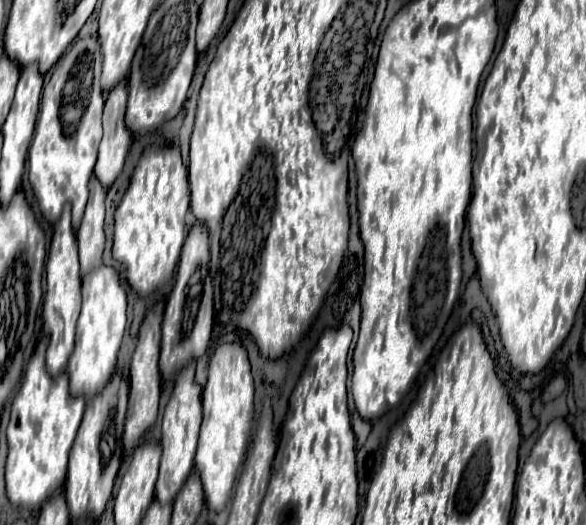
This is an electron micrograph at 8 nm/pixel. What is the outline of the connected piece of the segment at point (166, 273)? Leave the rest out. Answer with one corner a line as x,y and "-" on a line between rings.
151,145
143,151
137,161
137,167
131,175
129,189
125,191
117,211
115,211
115,235
113,235
113,257
125,265
125,275
129,285
139,295
149,295
159,285
167,283
177,267
183,239
187,235
185,213
189,209
189,183
187,183
187,167
183,165
179,147
173,145

